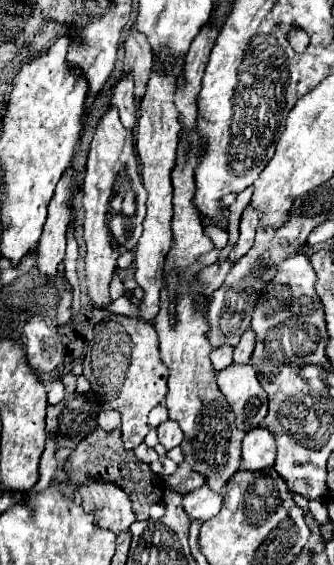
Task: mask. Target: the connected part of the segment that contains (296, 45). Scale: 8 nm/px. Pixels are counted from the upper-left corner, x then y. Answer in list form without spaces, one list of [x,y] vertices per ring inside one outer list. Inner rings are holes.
[[[293,26],[293,28],[289,30],[287,40],[289,40],[289,44],[293,46],[293,50],[299,52],[299,54],[301,54],[301,52],[307,48],[307,44],[309,44],[309,36],[307,36],[307,32],[301,30],[301,28],[297,28],[297,26]]]

